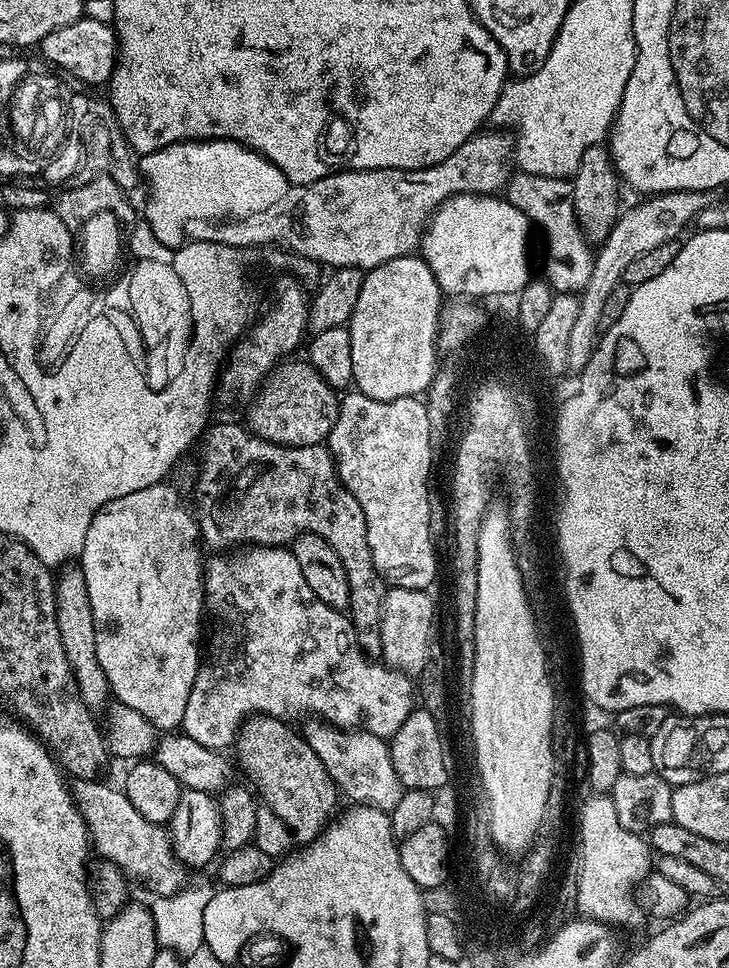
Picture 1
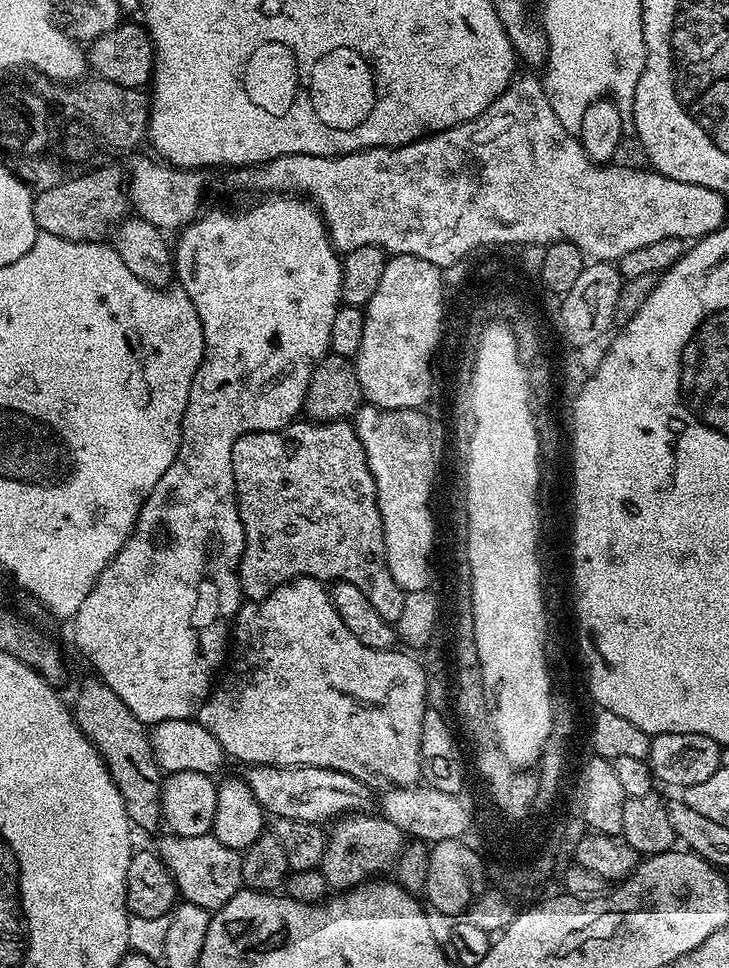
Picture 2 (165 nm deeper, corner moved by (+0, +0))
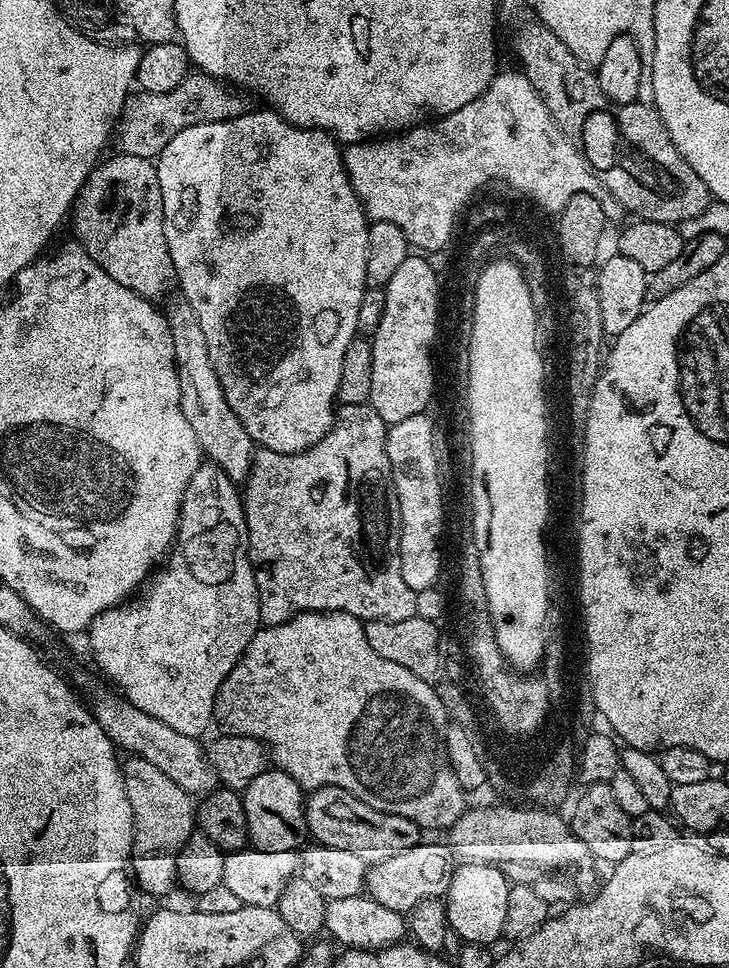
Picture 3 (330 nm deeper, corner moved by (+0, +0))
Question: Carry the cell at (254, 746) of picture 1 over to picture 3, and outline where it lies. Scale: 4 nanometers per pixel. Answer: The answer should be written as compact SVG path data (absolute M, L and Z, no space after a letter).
M421 842L410 846L410 850L390 852L377 860L380 861L373 863L368 869L367 895L371 896L374 902L382 902L382 906L387 906L389 910L405 914L411 913L412 908L418 906L418 902L447 897L452 873L458 867L451 847L444 842Z

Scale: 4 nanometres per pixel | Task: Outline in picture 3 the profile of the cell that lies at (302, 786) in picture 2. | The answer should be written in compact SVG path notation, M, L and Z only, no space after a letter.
M326 784L323 788L311 789L304 801L304 813L308 819L308 836L315 843L338 846L338 850L354 850L361 854L369 854L368 852L387 854L398 850L410 850L410 846L419 844L422 840L421 828L414 822L410 822L410 818L402 818L398 814L386 814L382 810L376 810L374 806L366 806L362 798L354 798L354 794L338 786Z

